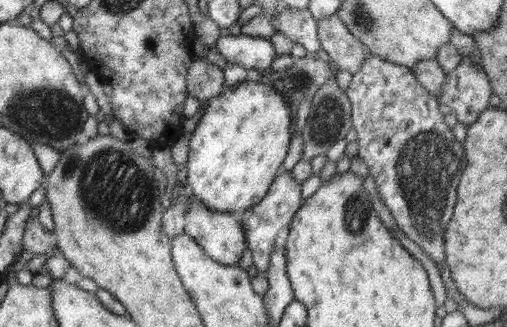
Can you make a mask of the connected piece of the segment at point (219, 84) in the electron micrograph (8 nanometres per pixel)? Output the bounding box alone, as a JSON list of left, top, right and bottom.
[186,59,225,101]

